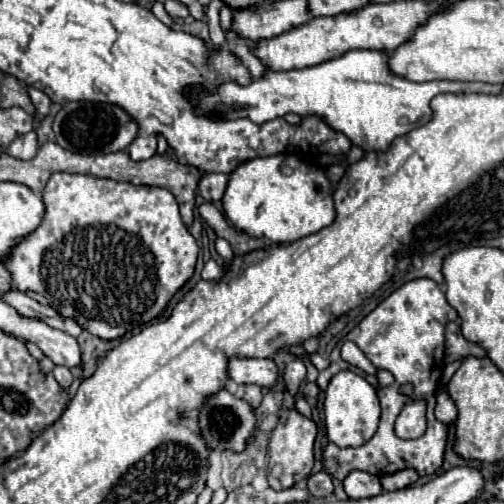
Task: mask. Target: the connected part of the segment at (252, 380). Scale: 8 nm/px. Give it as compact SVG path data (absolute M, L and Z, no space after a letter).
M234 358L228 362L228 374L236 384L256 384L272 388L278 380L278 366L272 360Z

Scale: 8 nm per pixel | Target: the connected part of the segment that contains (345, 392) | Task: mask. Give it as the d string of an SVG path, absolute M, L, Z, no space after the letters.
M340 370L338 374L334 374L324 392L324 422L328 440L340 448L362 446L374 436L378 420L380 420L380 404L376 390L362 376L350 370Z

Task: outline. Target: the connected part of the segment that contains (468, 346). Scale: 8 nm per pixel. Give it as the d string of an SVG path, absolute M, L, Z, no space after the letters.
M450 322L446 326L446 352L444 354L446 354L446 362L454 362L466 356L476 356L476 358L486 356L486 352L478 344L472 344L462 336L460 324L456 322Z

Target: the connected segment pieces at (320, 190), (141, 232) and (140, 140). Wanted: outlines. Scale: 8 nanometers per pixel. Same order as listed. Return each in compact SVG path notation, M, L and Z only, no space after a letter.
M264 156L246 160L230 172L222 206L224 216L236 230L274 244L286 244L314 234L334 222L330 192L332 184L322 168L306 164L296 156Z
M58 172L58 174L50 176L50 180L48 180L48 184L44 188L44 204L46 204L44 222L38 226L38 230L34 230L30 236L26 236L26 240L22 240L22 244L18 244L18 248L14 248L14 252L10 254L10 260L6 262L6 266L10 268L10 272L14 276L14 288L24 292L24 294L28 294L28 296L32 296L36 302L40 302L44 306L56 308L62 316L74 318L84 330L92 332L98 338L114 340L118 336L124 336L128 330L136 328L138 324L144 324L144 322L156 318L166 308L166 304L174 296L174 292L178 288L182 288L184 282L194 272L198 246L196 246L196 240L192 238L192 234L188 232L186 224L182 224L182 218L180 218L180 212L178 212L178 204L176 204L174 196L166 188L134 186L130 182L116 182L116 180L110 180L110 178L96 178L96 176L86 176L86 174Z
M136 136L128 146L128 156L132 160L148 160L156 154L156 136Z

